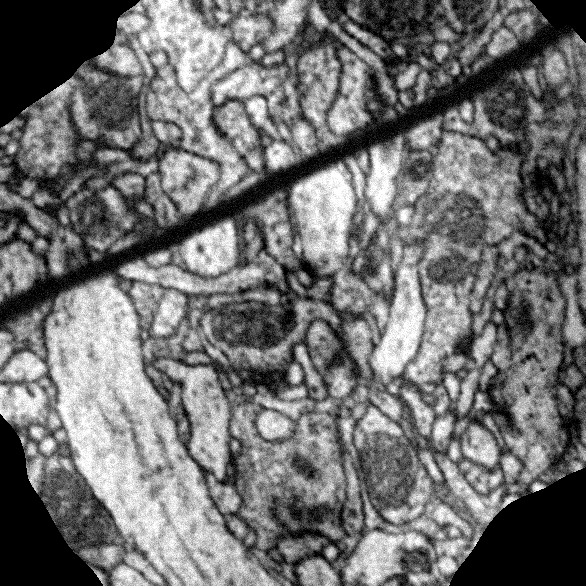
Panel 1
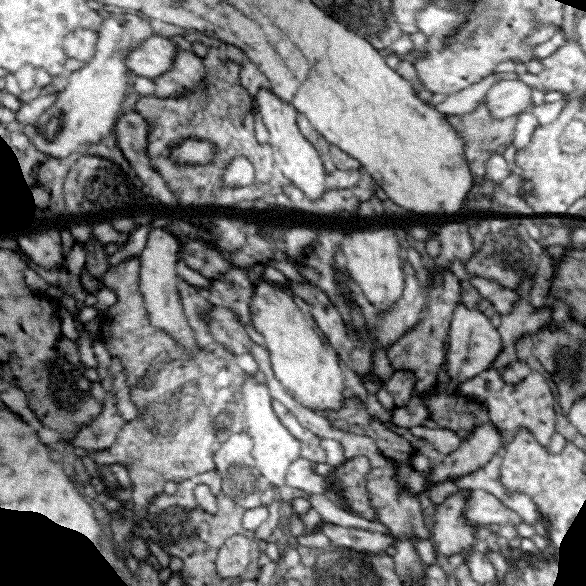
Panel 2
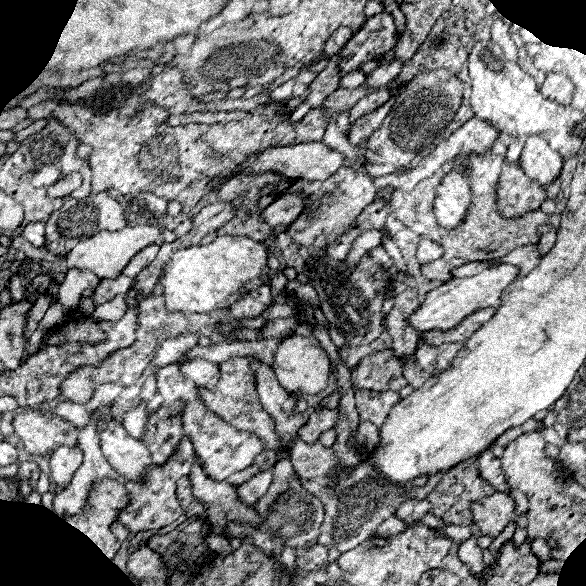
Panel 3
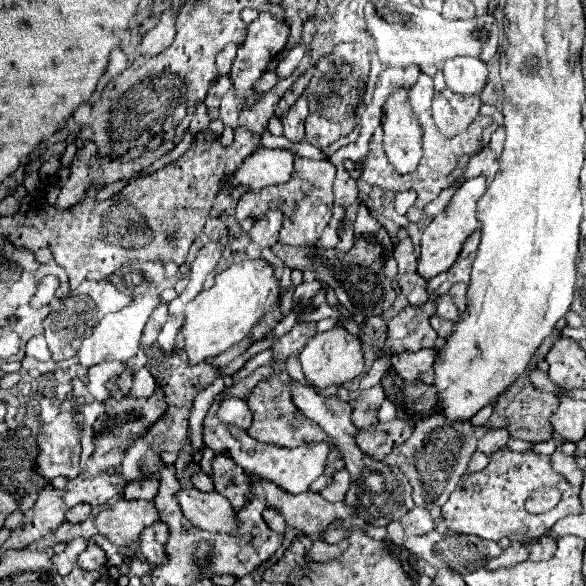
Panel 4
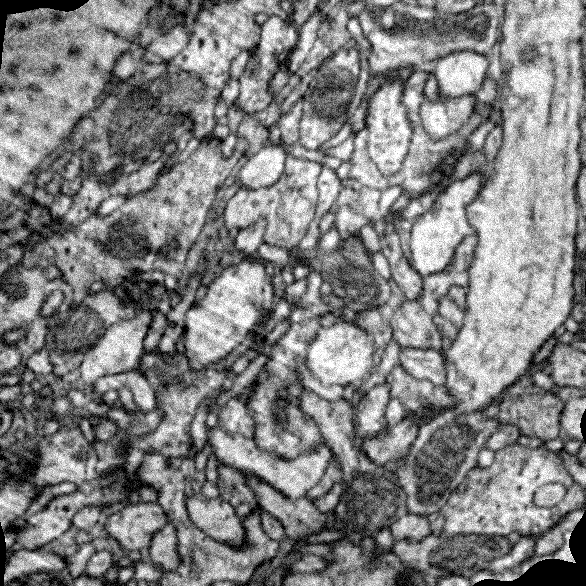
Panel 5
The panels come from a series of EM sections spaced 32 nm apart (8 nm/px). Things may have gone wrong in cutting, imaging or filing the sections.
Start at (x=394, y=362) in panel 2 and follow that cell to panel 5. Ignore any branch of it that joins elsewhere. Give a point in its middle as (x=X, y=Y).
(x=280, y=428)

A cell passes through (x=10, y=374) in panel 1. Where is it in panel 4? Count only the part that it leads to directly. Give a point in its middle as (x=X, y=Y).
(x=540, y=380)

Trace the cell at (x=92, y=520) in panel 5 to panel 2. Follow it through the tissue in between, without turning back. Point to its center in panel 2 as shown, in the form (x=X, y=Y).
(x=427, y=550)

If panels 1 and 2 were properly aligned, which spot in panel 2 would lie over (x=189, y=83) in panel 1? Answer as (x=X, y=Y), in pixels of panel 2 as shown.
(x=518, y=433)

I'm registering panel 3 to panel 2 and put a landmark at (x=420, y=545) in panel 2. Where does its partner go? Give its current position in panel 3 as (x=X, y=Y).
(x=13, y=397)

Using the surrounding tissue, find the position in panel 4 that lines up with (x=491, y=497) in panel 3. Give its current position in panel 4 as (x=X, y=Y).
(x=558, y=405)

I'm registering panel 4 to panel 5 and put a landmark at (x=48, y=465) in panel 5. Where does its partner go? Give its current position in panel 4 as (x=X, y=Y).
(x=41, y=458)

